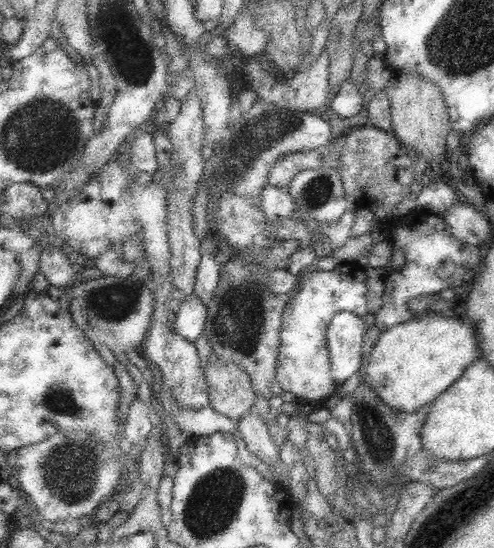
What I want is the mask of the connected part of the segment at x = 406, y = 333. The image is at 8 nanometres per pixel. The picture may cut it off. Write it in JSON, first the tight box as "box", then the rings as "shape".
{"box":[367,315,477,411],"shape":[[[441,315],[424,316],[382,331],[372,348],[367,368],[368,385],[390,408],[415,411],[441,396],[477,359],[477,336],[466,321]]]}

